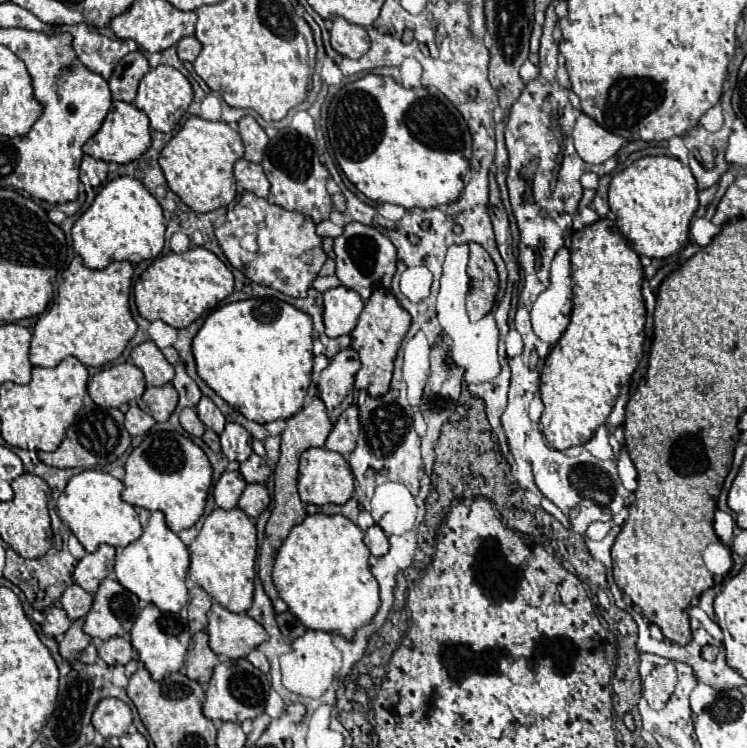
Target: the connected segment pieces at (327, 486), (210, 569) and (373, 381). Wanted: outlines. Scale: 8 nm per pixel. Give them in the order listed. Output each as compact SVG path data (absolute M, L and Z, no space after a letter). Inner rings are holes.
M308 448L300 456L300 476L298 476L298 492L304 504L344 504L352 498L354 492L354 476L350 464L342 454L332 452L328 448Z
M216 508L202 524L196 540L190 544L190 570L188 576L192 582L202 586L220 606L230 612L246 612L252 604L254 592L254 564L256 564L256 526L240 510L222 510Z
M382 288L374 290L374 294L366 302L358 318L356 328L350 334L352 348L360 354L360 362L362 362L362 368L354 376L356 390L364 390L370 398L378 398L390 390L394 358L408 328L410 328L410 314L396 302L396 298L392 294L386 294Z

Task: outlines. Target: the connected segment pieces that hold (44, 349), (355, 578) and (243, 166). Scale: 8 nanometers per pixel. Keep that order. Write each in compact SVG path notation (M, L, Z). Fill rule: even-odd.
M76 256L70 266L62 272L58 280L57 298L52 308L42 314L34 326L30 342L30 362L32 366L54 368L66 356L78 358L84 366L105 366L112 363L126 348L126 344L136 334L136 322L130 314L130 288L132 288L132 266L130 262L110 262L104 270L90 270L82 264L82 258Z
M310 514L296 524L282 542L274 562L274 584L290 612L312 630L338 632L350 638L352 632L372 620L380 606L378 582L370 572L370 552L362 542L364 532L342 514Z
M242 158L242 160L238 160L234 164L234 176L236 176L236 182L244 190L248 190L248 192L252 192L256 196L262 196L262 198L268 196L270 182L266 180L264 170L262 170L260 164L254 164L254 162L248 162L248 160Z

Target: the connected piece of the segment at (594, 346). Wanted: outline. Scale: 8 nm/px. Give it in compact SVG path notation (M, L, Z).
M600 218L572 236L574 310L566 332L558 340L560 348L552 348L542 366L540 382L544 402L540 430L556 450L586 444L594 436L642 358L646 308L640 288L644 268L640 256L618 232L612 220Z

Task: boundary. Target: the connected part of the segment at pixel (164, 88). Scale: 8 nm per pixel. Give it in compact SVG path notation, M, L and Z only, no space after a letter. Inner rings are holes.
M156 66L152 68L140 82L138 86L138 96L134 104L146 112L150 118L150 126L158 132L172 132L174 126L178 126L182 114L188 110L190 102L194 98L190 82L172 66Z

